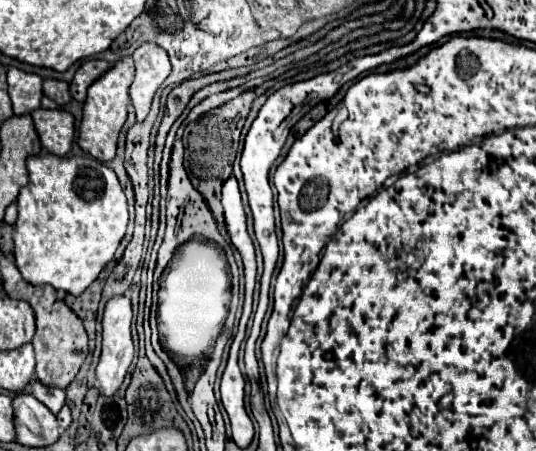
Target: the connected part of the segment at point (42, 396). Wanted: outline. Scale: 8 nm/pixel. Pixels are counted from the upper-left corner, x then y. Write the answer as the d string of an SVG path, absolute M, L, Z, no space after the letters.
M36 379L30 381L30 387L32 387L34 397L42 401L52 413L58 413L62 409L66 393L60 391L60 387L44 387L44 383L36 383Z

